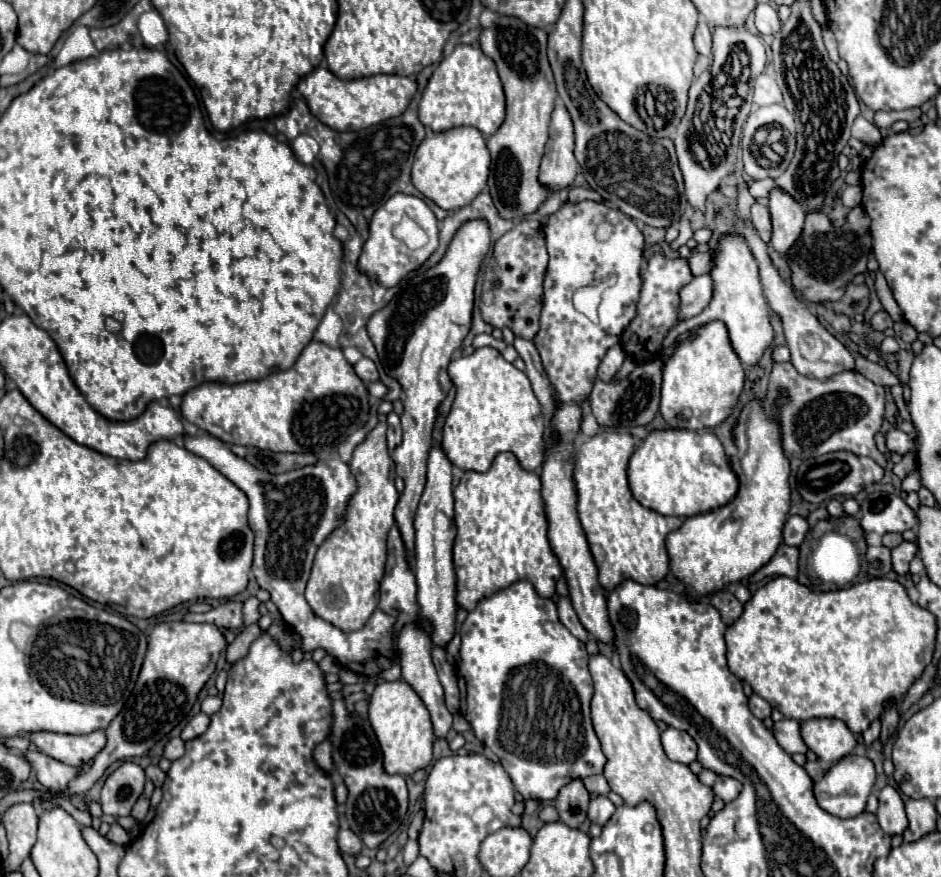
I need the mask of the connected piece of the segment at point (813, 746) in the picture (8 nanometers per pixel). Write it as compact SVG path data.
M811 718L801 722L801 736L809 750L813 750L819 760L833 764L847 756L857 740L853 732L837 718Z

